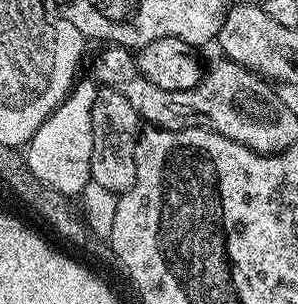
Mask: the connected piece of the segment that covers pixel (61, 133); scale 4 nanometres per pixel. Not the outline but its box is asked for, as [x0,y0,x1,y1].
[24,78,99,197]

